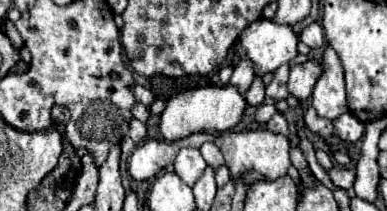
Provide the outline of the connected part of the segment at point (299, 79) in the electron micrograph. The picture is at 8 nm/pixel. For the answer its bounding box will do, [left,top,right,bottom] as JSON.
[288,60,324,100]

